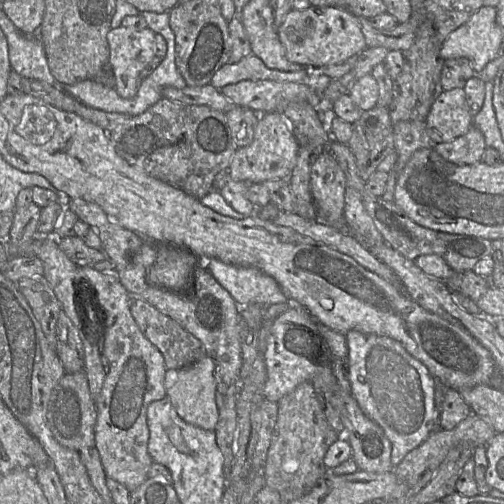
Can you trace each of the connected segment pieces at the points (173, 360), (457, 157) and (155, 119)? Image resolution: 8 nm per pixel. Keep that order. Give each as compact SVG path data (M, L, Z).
M131 296L129 307L140 331L162 353L167 369L186 368L207 356L205 347L199 339L146 301L139 297Z
M472 125L464 135L449 142L432 144L432 147L449 162L469 165L482 160L482 155L487 146L482 132Z
M166 98L108 133L116 153L130 165L198 200L212 191L215 176L228 169L238 149L225 113Z

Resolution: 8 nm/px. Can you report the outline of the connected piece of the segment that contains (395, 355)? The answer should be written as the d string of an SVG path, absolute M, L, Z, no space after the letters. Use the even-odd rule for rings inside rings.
M351 330L346 333L346 343L351 394L365 415L383 429L391 443L391 463L395 467L437 429L437 381L422 362L388 336Z

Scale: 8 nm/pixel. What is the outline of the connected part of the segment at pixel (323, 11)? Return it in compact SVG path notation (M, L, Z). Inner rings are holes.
M311 5L303 10L291 9L278 27L278 36L286 50L287 59L303 68L310 69L313 73L316 73L317 68L335 65L352 56L359 55L367 48L358 17L348 8L338 6Z

